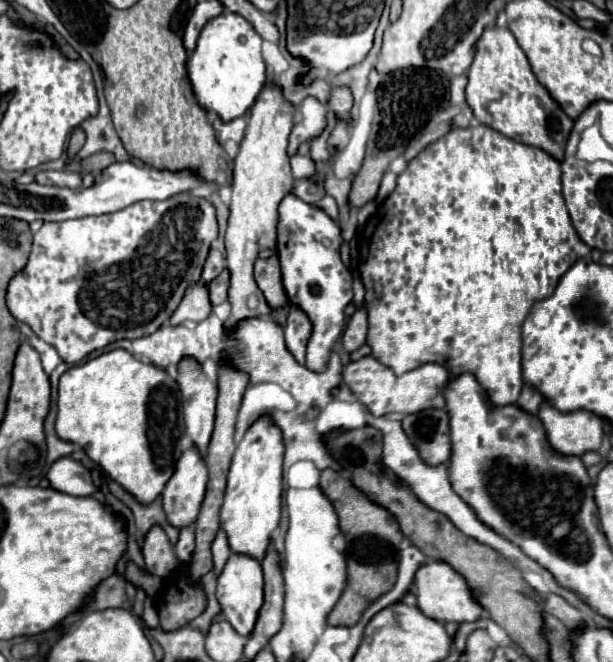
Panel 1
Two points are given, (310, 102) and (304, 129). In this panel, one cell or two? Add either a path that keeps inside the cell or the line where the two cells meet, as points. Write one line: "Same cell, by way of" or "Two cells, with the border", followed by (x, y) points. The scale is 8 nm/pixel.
Same cell, by way of (307, 131)

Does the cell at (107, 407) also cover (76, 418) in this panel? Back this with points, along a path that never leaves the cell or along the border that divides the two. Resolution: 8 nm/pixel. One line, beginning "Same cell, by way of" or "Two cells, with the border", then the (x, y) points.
Same cell, by way of (91, 410)

